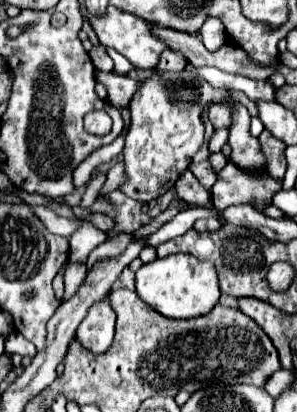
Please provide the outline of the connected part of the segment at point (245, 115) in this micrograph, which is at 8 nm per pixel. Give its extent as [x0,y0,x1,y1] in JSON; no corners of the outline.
[221,100,265,170]

